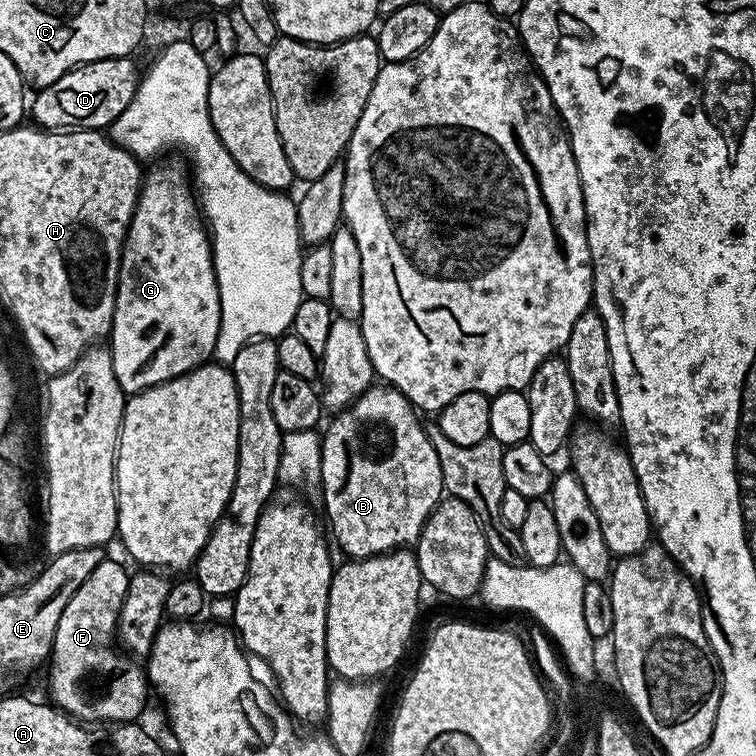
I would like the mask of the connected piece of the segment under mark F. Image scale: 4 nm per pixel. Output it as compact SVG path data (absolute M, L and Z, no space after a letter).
M106 558L94 566L94 574L74 590L74 598L66 602L58 630L52 643L51 703L73 720L88 726L111 726L139 721L144 703L150 696L150 681L131 655L111 648L120 627L120 611L128 589L129 569Z

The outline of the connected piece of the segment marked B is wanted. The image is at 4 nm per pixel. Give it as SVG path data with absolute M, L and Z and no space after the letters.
M391 386L367 388L353 404L335 413L322 436L322 470L319 491L324 491L324 512L332 527L331 539L345 552L345 557L365 560L386 552L415 545L426 518L445 495L442 466L428 437L417 409L400 391Z

